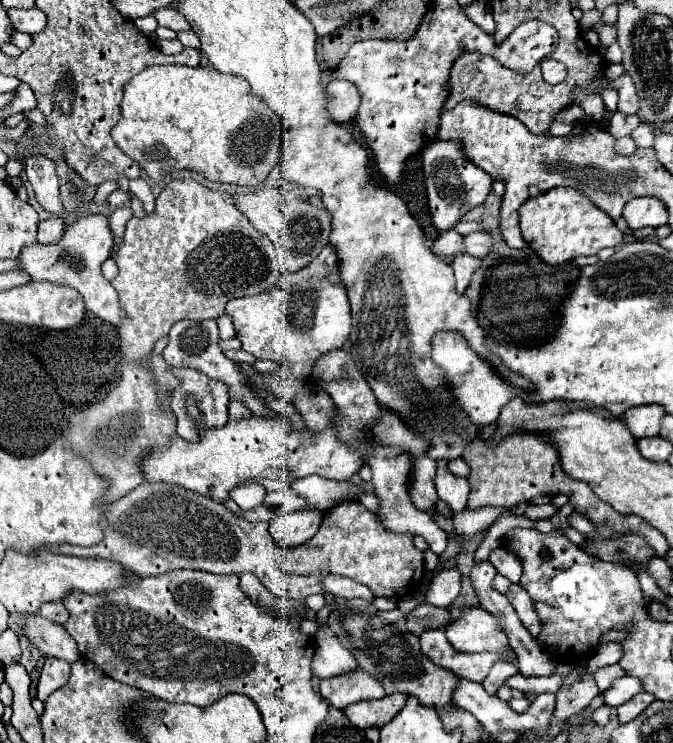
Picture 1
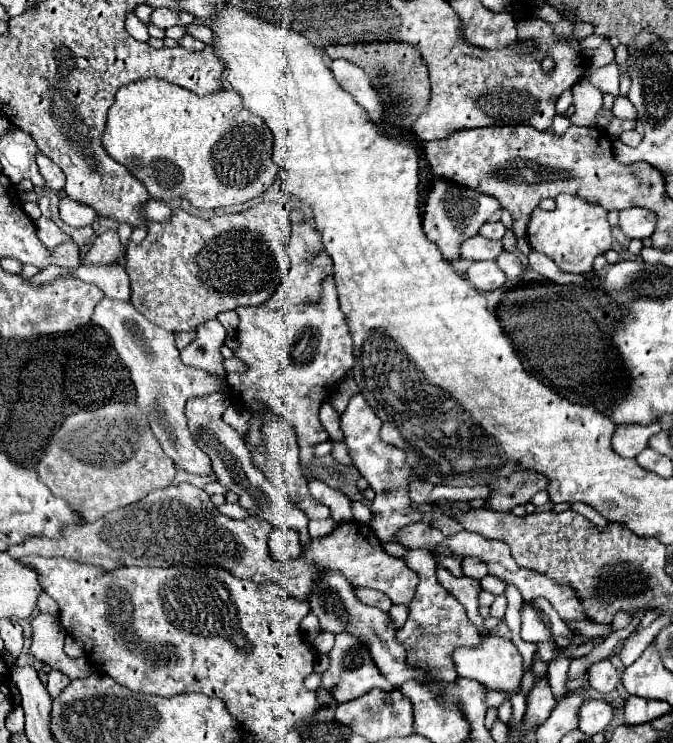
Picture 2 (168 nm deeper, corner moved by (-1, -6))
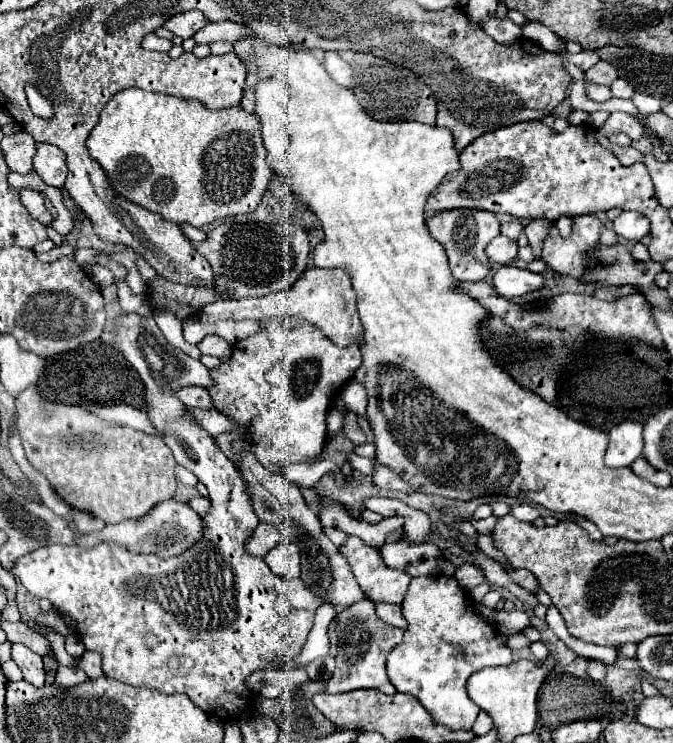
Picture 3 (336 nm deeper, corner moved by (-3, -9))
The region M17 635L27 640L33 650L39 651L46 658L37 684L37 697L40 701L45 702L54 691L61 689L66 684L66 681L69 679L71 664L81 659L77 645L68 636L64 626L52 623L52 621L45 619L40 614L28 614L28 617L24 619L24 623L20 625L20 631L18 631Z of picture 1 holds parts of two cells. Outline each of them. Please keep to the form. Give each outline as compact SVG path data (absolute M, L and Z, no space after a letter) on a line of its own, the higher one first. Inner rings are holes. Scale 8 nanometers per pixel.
M28 614L28 617L24 619L24 623L20 625L20 631L18 631L17 635L27 640L31 648L39 651L44 658L58 658L71 664L81 659L76 643L68 636L64 626L52 623L52 621L45 619L40 614Z
M46 658L41 668L37 697L45 702L54 691L61 689L69 679L71 663L58 658Z

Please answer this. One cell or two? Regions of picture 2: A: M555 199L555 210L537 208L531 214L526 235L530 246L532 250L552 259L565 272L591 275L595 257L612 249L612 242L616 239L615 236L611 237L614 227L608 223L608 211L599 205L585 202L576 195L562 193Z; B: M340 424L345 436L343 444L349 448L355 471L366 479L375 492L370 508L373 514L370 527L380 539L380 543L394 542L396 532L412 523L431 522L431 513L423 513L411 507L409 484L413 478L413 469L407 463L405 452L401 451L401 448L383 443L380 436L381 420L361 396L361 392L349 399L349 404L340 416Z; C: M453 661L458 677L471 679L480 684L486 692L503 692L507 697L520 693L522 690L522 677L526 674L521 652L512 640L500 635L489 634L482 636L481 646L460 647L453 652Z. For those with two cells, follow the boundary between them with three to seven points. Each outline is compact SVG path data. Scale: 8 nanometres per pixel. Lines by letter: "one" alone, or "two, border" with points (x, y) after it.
A: one
B: one
C: one

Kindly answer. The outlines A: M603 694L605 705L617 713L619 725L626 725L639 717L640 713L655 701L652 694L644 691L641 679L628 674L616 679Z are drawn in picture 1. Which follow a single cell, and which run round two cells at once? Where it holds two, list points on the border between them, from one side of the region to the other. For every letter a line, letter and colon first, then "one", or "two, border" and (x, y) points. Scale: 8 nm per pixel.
A: two, border (643, 691), (638, 692), (614, 709)

